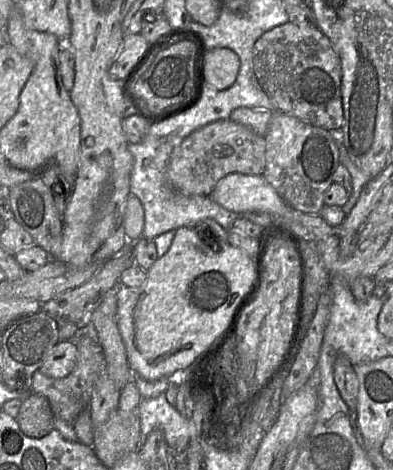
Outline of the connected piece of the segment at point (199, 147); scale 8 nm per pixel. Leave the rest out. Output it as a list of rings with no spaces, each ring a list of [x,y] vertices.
[[[227,119],[196,130],[176,147],[169,160],[167,176],[171,186],[181,194],[209,196],[216,184],[226,175],[262,175],[265,166],[265,136]]]

